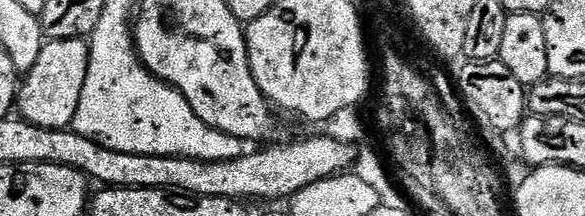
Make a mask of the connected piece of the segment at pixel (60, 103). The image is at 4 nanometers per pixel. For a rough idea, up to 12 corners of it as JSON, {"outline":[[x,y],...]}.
{"outline":[[84,38],[48,40],[20,84],[18,114],[41,128],[75,120]]}

